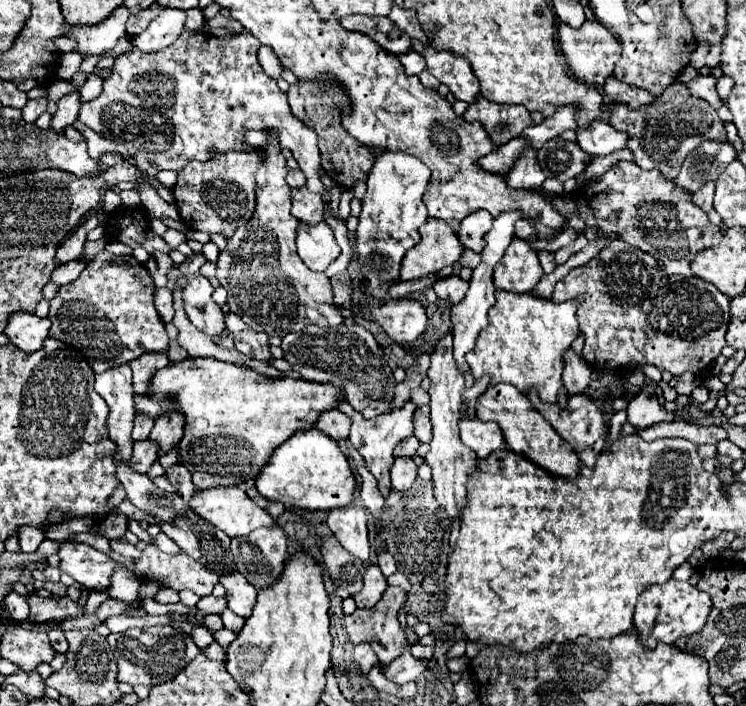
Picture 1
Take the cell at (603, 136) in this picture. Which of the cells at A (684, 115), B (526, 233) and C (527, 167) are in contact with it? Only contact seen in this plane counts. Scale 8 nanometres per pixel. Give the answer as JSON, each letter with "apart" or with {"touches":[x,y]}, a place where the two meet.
{"A":{"touches":[619,130]},"B":"apart","C":"apart"}

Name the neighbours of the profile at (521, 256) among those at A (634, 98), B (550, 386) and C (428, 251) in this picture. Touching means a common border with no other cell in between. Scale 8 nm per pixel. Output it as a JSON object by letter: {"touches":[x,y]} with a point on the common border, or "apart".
{"A":"apart","B":{"touches":[512,291]},"C":"apart"}

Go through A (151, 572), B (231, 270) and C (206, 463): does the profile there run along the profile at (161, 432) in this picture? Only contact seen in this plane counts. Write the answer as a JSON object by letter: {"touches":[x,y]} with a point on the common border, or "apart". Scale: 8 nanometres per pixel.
{"A":"apart","B":"apart","C":{"touches":[183,420]}}

